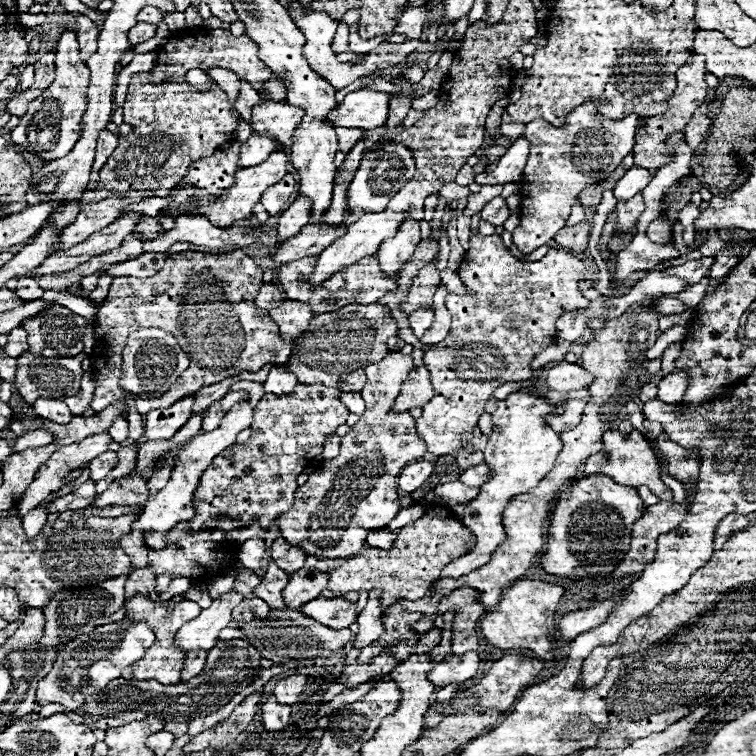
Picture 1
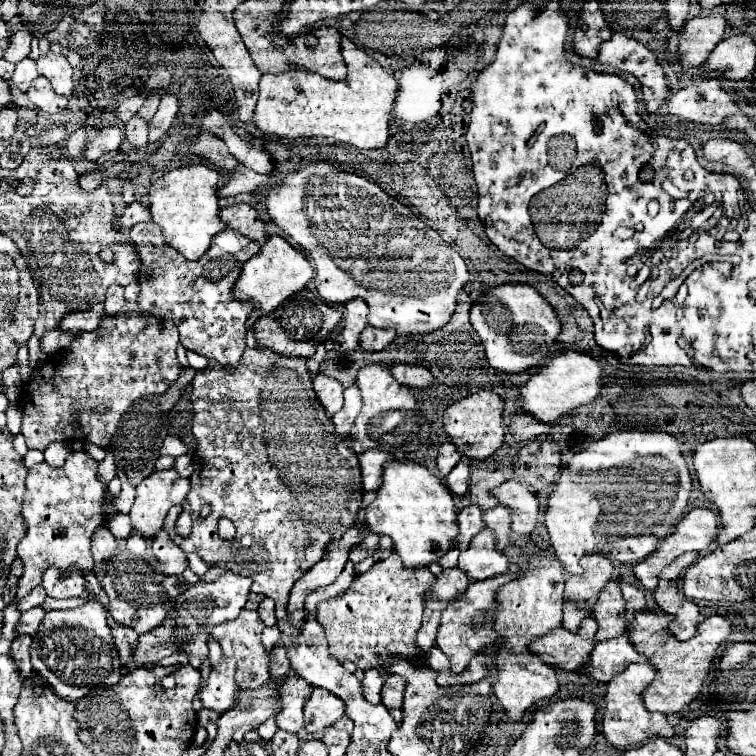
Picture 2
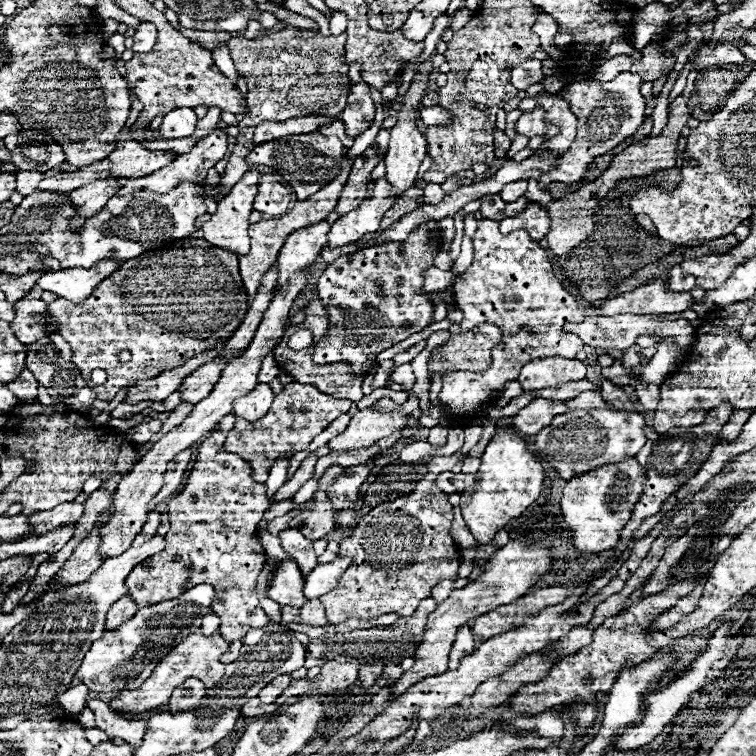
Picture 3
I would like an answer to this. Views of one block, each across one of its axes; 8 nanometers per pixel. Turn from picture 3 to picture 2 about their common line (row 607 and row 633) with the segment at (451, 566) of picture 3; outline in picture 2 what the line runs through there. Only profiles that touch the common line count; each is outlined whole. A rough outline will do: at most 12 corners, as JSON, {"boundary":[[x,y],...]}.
{"boundary":[[396,552],[318,604],[330,656],[360,670],[426,662],[436,576]]}

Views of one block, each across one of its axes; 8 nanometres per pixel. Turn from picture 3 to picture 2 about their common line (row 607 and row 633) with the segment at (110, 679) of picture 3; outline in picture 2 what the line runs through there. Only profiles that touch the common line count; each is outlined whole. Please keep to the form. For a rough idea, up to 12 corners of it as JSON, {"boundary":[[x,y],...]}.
{"boundary":[[250,576],[192,584],[132,654],[158,664],[178,648],[208,658],[212,628],[238,616]]}

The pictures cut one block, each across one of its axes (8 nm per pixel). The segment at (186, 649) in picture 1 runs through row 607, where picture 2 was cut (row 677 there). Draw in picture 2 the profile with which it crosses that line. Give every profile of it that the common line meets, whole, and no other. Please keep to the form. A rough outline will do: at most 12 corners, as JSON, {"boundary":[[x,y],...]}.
{"boundary":[[236,662],[210,670],[200,698],[204,708],[222,714],[238,702]]}

